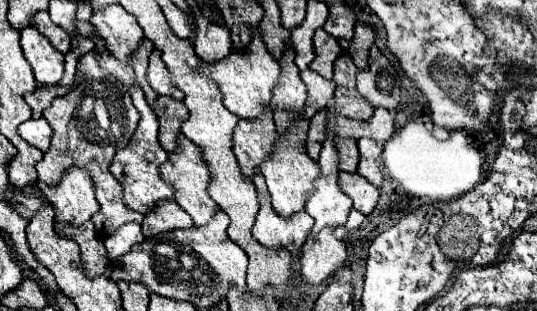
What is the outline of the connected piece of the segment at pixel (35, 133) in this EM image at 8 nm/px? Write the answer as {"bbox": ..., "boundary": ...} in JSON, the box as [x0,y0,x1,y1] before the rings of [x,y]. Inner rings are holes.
{"bbox":[18,118,52,152],"boundary":[[[38,118],[38,120],[26,120],[24,124],[20,124],[18,128],[18,134],[30,142],[34,148],[46,152],[50,148],[50,140],[52,140],[52,128],[50,124],[44,120],[44,118]]]}

